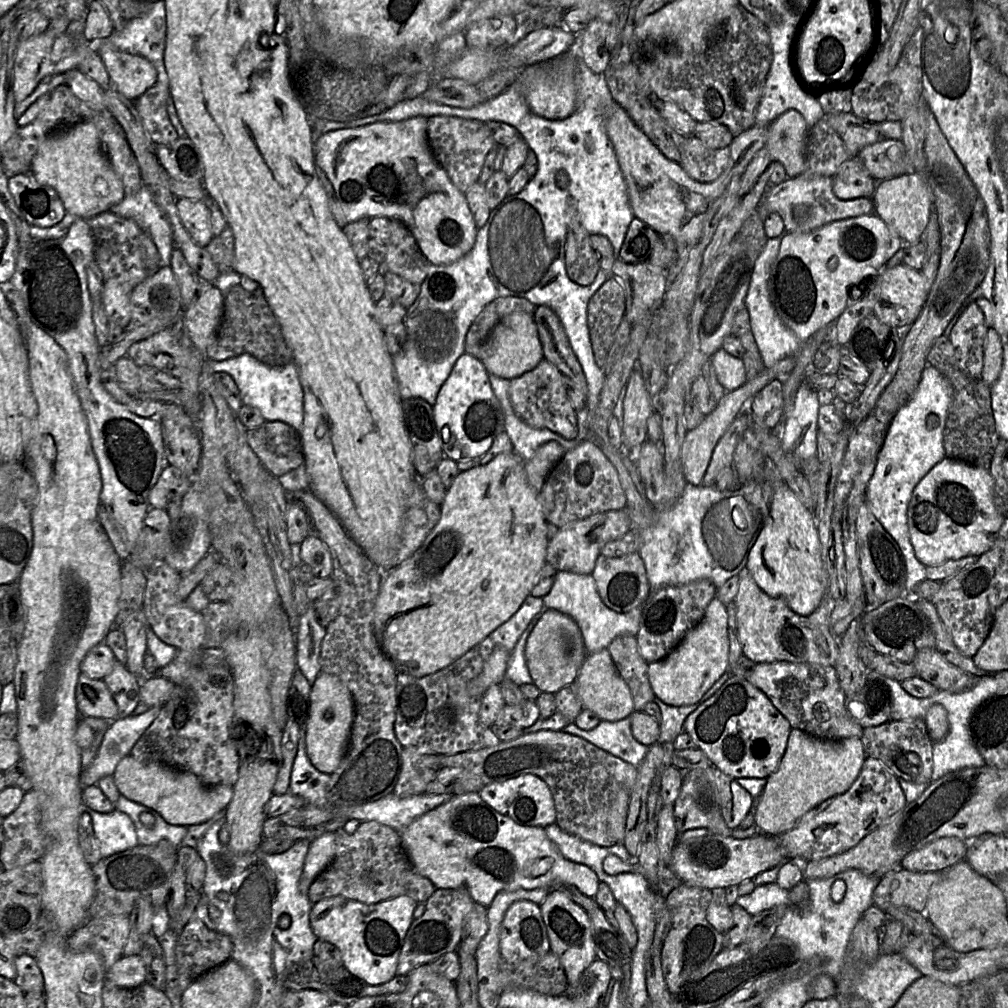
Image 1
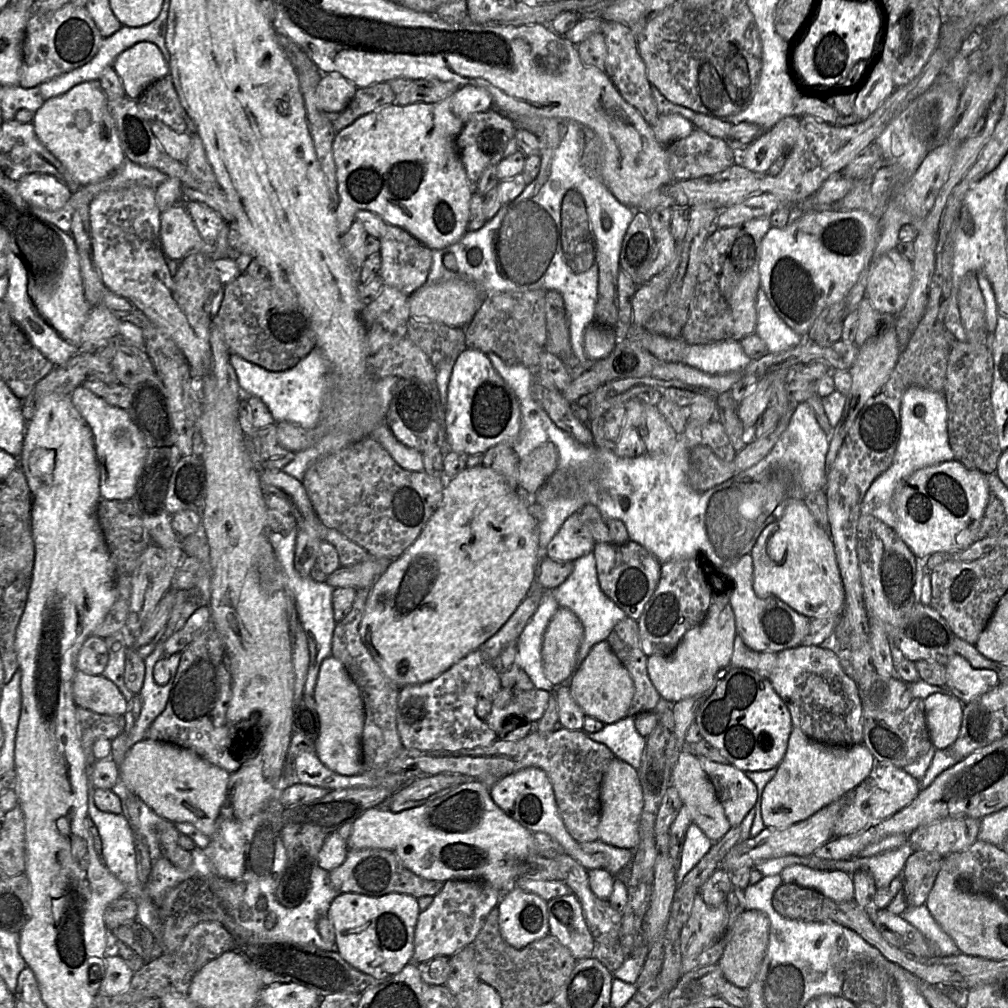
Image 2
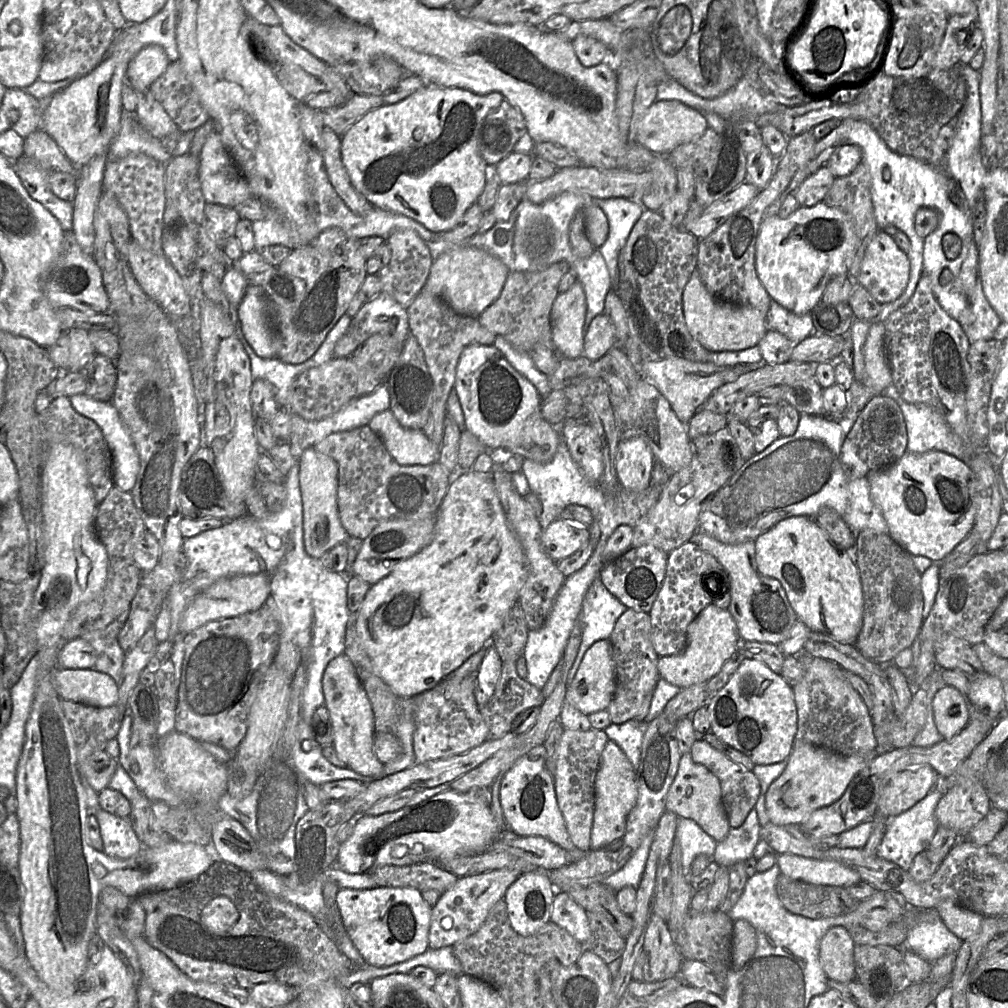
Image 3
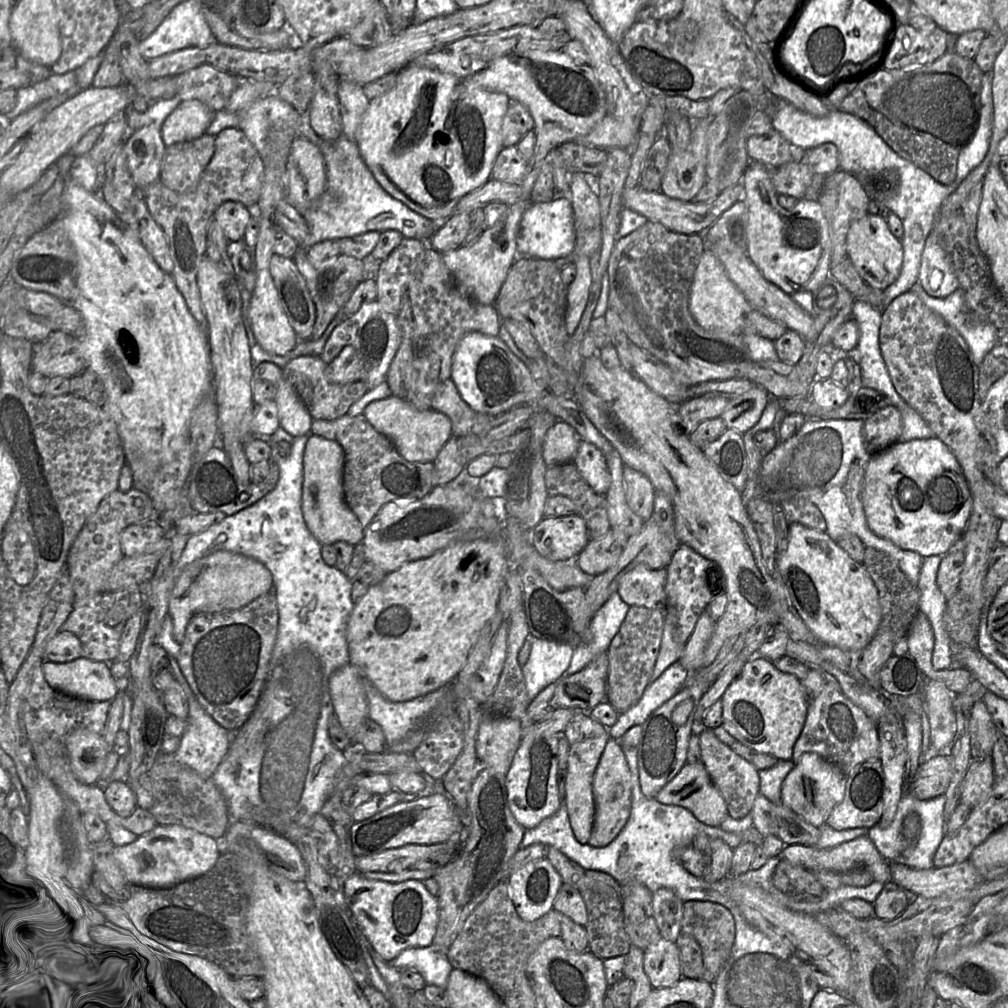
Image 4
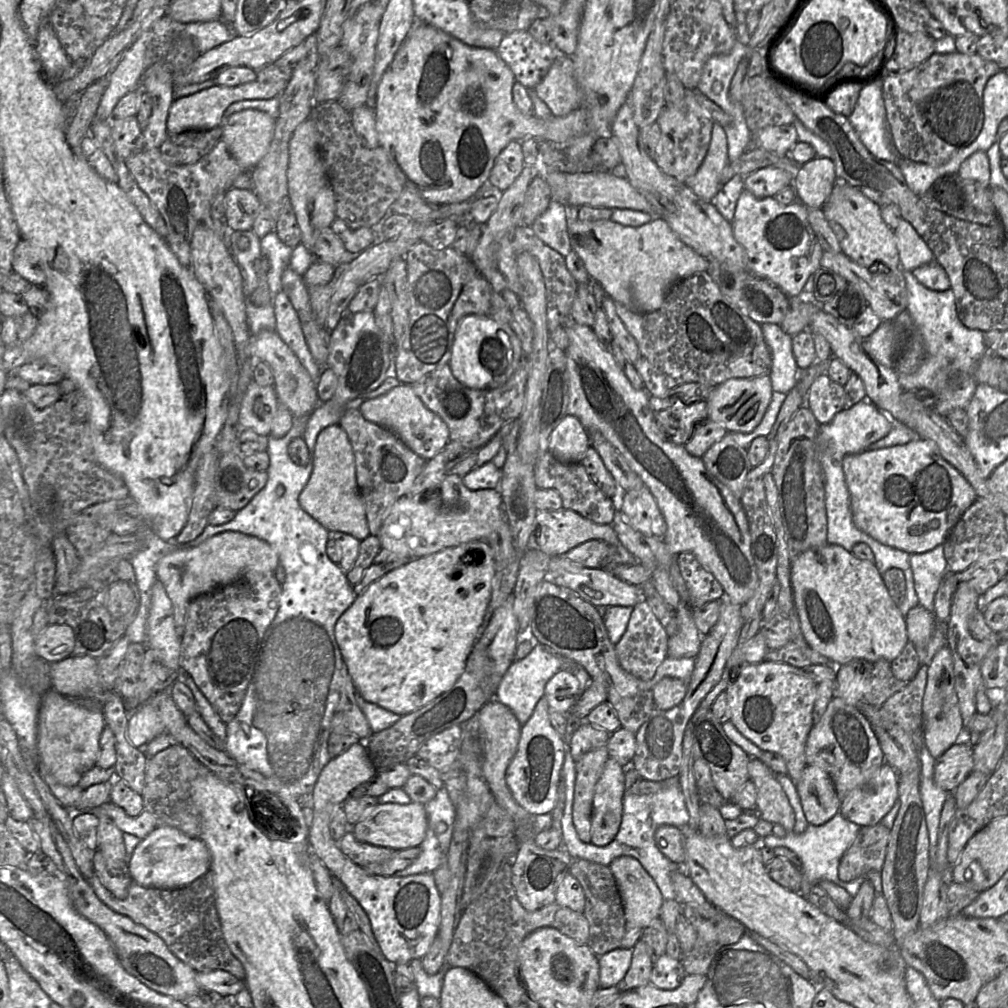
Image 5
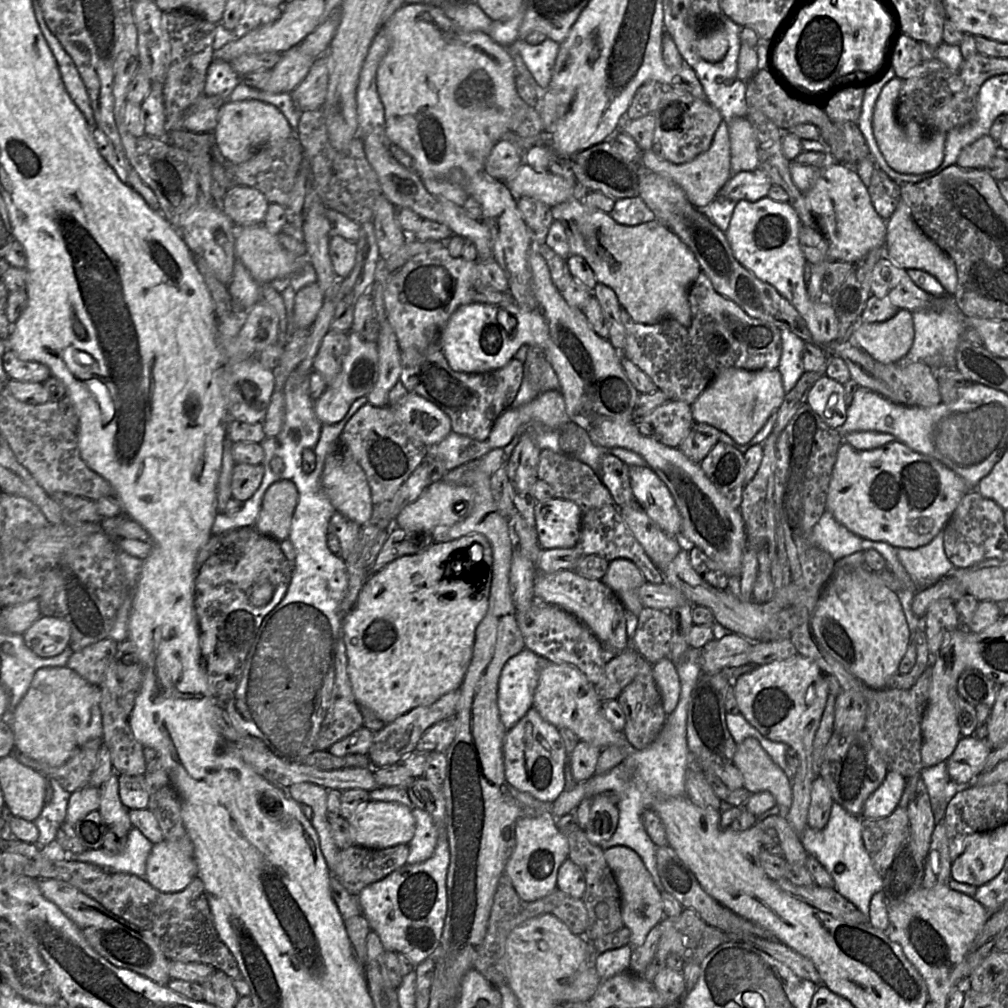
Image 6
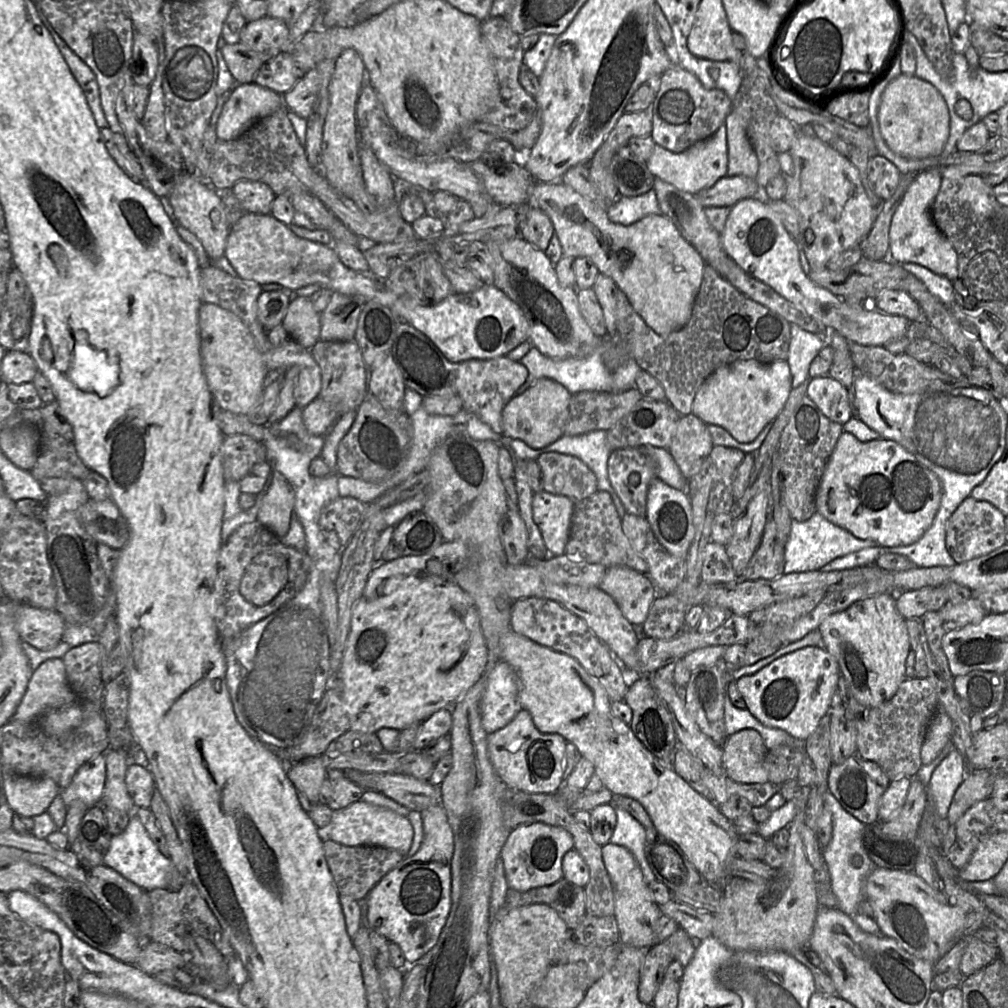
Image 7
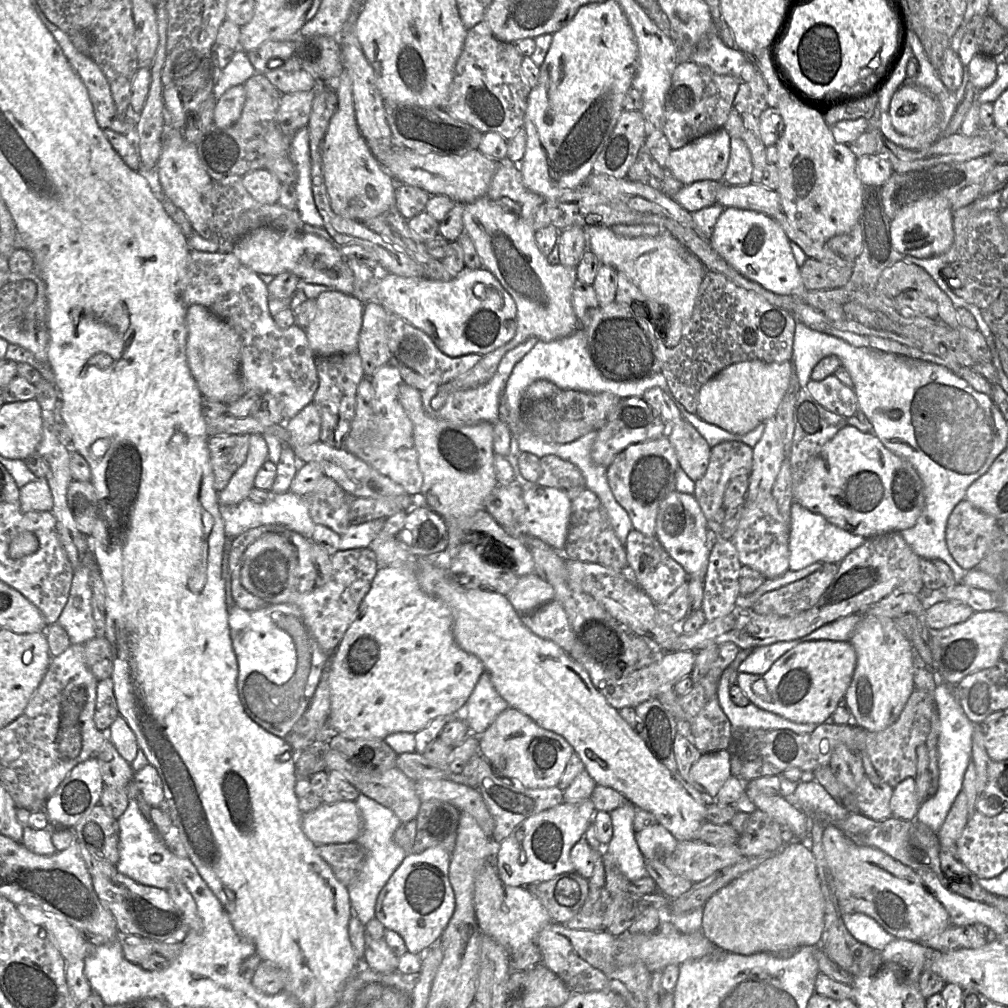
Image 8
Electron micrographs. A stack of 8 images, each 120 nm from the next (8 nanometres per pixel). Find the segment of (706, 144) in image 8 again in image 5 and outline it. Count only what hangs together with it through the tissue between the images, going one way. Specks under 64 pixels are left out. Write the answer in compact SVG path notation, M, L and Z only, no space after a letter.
M715 123L707 155L697 172L685 184L696 196L711 203L723 187L722 174L728 164L727 135L724 128Z

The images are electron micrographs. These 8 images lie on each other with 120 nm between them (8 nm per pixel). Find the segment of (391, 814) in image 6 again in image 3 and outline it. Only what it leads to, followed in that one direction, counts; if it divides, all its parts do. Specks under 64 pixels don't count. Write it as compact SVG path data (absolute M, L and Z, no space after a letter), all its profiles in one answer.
M452 789L441 792L417 806L404 807L379 816L363 814L351 836L340 844L337 867L360 874L385 865L410 866L437 863L485 851L504 830L487 805L475 793Z

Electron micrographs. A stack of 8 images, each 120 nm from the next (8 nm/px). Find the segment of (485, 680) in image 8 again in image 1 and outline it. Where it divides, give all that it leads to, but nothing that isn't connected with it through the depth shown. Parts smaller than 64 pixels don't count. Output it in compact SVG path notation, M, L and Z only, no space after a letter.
M544 607L530 622L528 627L522 633L515 648L510 653L510 658L507 666L506 677L516 683L518 686L523 684L532 684L533 680L529 673L526 658L525 647L529 636L536 627L538 621L548 608Z

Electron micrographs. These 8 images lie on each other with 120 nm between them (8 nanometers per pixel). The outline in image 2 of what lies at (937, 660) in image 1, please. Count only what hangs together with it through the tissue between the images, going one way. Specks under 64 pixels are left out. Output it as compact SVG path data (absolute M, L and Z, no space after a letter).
M958 654L940 662L946 669L946 691L969 704L999 683L996 672L977 669Z

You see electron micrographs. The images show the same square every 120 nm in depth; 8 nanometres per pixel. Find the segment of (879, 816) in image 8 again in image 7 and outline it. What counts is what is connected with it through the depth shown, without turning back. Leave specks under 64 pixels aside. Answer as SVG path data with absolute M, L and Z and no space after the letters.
M858 755L846 759L841 764L833 764L828 773L828 791L839 801L842 807L865 825L876 824L879 801L887 790L890 779L876 763L866 761Z

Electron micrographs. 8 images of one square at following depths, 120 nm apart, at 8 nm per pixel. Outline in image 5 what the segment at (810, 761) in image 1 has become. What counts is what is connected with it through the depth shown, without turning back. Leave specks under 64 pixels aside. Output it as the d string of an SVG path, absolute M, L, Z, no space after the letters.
M808 765L796 789L809 824L822 825L840 811L841 800L830 775L822 768Z

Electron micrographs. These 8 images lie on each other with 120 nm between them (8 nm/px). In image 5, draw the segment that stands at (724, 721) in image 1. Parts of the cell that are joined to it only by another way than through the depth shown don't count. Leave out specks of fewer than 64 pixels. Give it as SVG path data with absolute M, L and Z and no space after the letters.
M762 661L746 664L739 677L727 688L729 720L760 749L780 754L787 765L787 775L796 783L800 780L806 762L806 742L813 728L813 710L816 699L816 683L802 669L786 663Z

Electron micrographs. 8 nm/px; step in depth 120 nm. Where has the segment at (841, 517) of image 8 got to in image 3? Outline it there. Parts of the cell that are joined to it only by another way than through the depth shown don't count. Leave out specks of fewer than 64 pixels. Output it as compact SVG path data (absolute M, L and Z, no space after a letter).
M906 451L892 465L867 476L870 495L888 526L888 534L910 555L941 562L971 532L978 508L977 481L971 469L958 458L941 451Z

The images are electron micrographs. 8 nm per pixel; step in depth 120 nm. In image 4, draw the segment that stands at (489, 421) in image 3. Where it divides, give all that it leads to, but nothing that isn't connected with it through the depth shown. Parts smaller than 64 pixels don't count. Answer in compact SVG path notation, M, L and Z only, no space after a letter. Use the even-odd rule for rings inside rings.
M469 332L459 341L453 356L451 379L462 399L474 411L489 415L533 403L551 393L535 383L528 367L498 336L480 332ZM557 421L547 431L544 440L543 459L546 466L572 462L581 440L571 425Z

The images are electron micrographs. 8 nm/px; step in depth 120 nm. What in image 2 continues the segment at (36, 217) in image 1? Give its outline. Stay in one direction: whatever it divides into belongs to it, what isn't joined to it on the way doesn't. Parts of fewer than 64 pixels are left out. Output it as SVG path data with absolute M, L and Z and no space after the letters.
M30 174L17 182L22 198L32 207L55 211L70 201L72 193L61 180L48 174Z

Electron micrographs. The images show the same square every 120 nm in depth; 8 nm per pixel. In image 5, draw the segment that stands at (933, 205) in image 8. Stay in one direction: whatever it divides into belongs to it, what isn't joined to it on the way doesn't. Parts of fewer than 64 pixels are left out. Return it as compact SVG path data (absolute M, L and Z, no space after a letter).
M901 218L893 230L902 270L910 270L936 261L933 252L920 237L915 228Z

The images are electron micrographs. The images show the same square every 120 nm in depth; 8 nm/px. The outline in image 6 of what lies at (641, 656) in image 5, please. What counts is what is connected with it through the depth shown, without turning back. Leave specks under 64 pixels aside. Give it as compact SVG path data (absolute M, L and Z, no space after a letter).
M644 607L637 618L637 628L630 640L631 647L654 665L670 655L672 636L670 614L668 611Z

